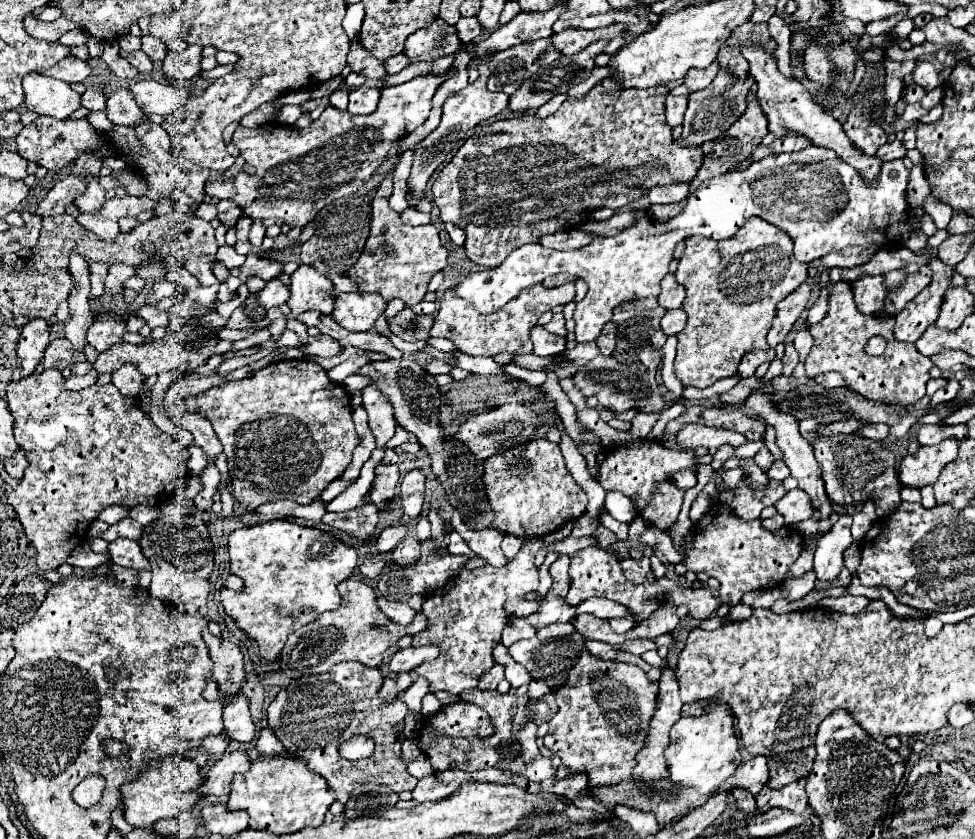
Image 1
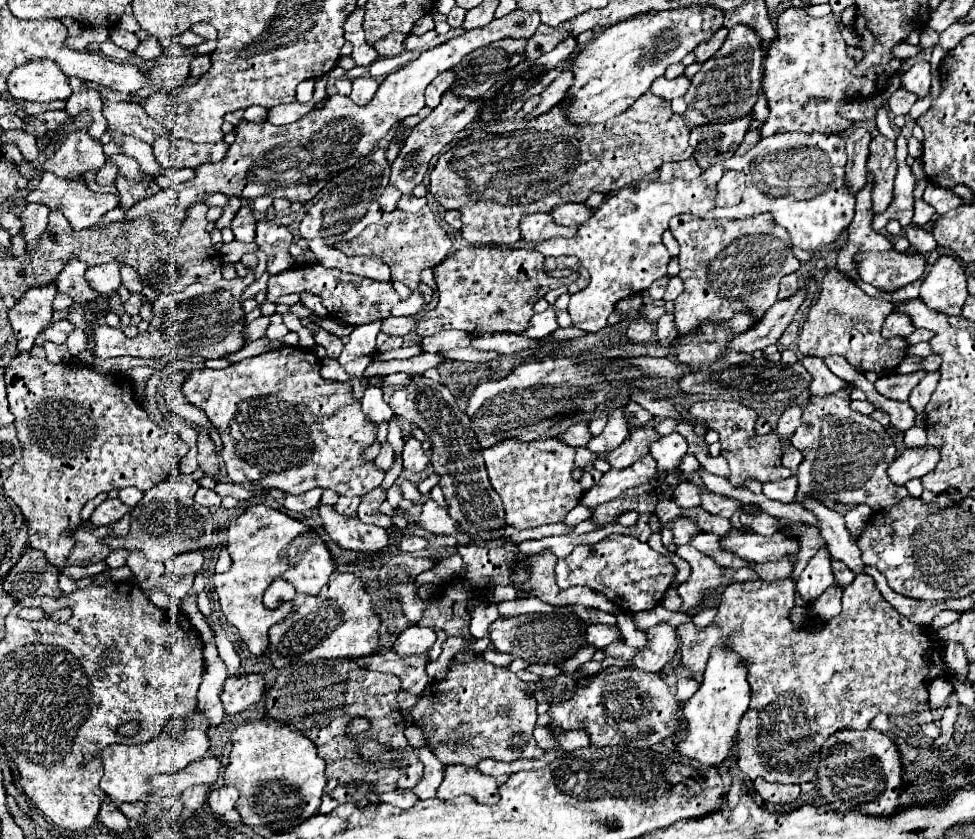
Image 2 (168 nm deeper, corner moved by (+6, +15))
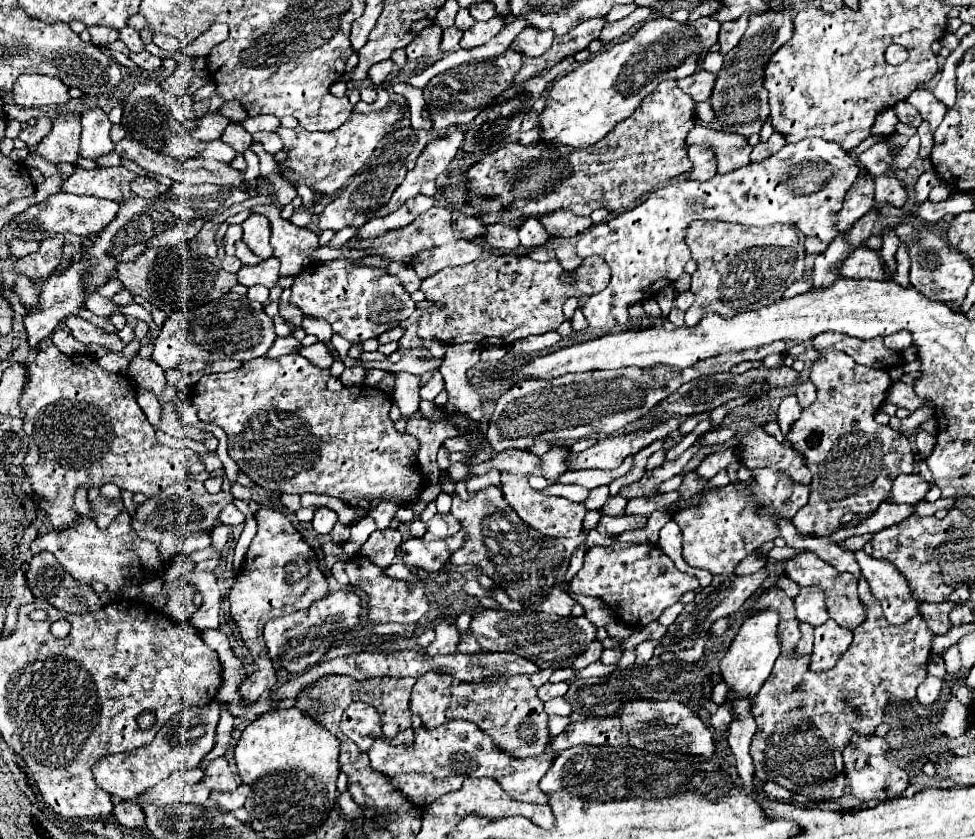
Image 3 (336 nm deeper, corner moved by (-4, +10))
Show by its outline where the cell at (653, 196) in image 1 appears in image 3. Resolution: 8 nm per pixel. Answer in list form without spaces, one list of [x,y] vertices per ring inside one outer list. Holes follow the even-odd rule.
[[[691,145],[689,147],[689,159],[693,161],[693,169],[689,173],[689,179],[699,179],[699,181],[709,181],[717,173],[717,163],[713,153],[707,147],[701,145]]]

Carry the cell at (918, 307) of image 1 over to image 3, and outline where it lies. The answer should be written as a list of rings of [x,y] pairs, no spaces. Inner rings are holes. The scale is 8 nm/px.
[[[901,331],[901,333],[895,333],[895,335],[889,335],[889,337],[885,337],[885,345],[887,345],[889,349],[897,351],[897,353],[901,353],[901,351],[909,349],[909,347],[911,347],[911,343],[913,343],[913,337],[911,337],[909,333],[905,333],[905,331]]]

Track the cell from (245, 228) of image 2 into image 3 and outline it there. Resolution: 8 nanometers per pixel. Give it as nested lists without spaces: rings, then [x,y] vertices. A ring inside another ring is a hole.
[[[253,213],[253,215],[249,215],[249,217],[241,223],[241,227],[243,227],[243,241],[247,243],[247,247],[249,247],[255,255],[259,255],[259,257],[263,257],[263,259],[267,259],[267,257],[273,255],[273,249],[271,249],[271,245],[269,245],[271,225],[269,225],[269,219],[267,219],[265,215]]]

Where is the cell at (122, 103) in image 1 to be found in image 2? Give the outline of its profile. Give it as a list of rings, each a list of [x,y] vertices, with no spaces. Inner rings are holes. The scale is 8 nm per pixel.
[[[105,100],[103,116],[107,118],[109,128],[113,132],[139,138],[147,144],[153,144],[155,138],[159,138],[159,136],[169,136],[167,130],[159,122],[155,122],[151,116],[147,116],[147,112],[143,110],[141,104],[133,104],[133,102],[111,104]]]

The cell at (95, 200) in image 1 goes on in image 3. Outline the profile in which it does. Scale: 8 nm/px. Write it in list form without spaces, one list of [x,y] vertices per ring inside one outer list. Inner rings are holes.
[[[89,109],[81,115],[81,157],[99,159],[113,151],[113,141],[109,139],[111,121],[101,109]]]

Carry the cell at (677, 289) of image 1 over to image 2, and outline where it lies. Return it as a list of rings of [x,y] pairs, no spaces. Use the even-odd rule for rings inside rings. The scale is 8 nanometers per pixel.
[[[671,278],[669,280],[669,286],[667,286],[667,292],[665,292],[665,296],[663,296],[663,300],[675,300],[679,294],[683,292],[683,282],[681,282],[681,278]]]

